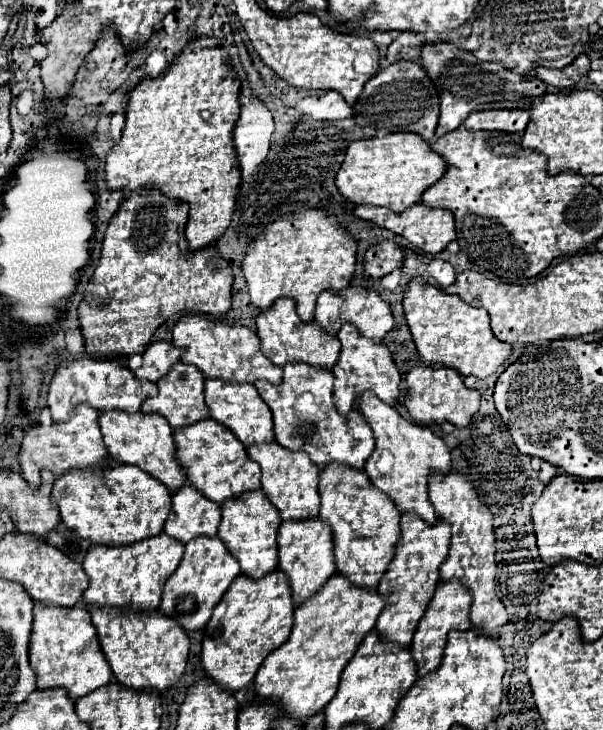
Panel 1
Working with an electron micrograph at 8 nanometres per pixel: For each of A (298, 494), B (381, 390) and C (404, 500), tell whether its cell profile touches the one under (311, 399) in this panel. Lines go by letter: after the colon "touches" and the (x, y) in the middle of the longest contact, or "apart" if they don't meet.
A: touches (298, 450)
B: touches (334, 401)
C: touches (372, 434)

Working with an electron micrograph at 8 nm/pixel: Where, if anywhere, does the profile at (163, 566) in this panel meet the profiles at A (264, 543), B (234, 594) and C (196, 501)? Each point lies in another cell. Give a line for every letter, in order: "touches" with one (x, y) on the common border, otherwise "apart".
A: apart
B: apart
C: touches (173, 539)

